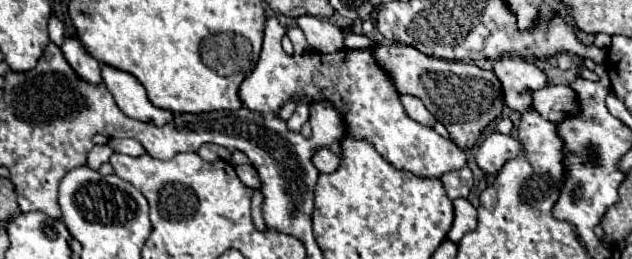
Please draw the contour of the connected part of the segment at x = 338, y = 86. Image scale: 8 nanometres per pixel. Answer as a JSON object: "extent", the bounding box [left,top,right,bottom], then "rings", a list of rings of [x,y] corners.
{"extent":[240,16,466,178],"rings":[[[266,16],[264,46],[254,72],[240,86],[240,100],[254,112],[280,112],[290,96],[306,98],[308,102],[330,100],[342,114],[354,138],[366,138],[374,148],[396,168],[410,170],[416,176],[440,178],[446,172],[466,166],[466,154],[452,140],[442,138],[432,128],[410,120],[398,100],[394,84],[386,72],[374,62],[370,50],[340,50],[336,54],[306,52],[304,56],[284,54],[280,42],[286,26],[276,16]]]}

